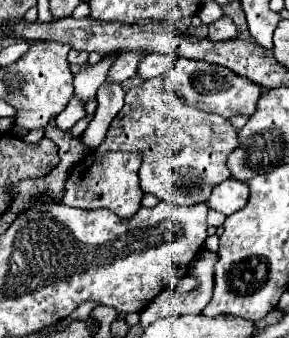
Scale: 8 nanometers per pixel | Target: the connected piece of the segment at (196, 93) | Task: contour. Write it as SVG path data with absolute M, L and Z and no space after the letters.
M178 58L174 68L166 72L166 90L176 92L182 100L188 102L188 106L200 108L204 112L214 112L224 118L230 118L236 114L252 116L256 112L258 98L262 96L262 88L246 80L244 76L238 76L232 70L222 66L214 66L208 62L194 62L188 58Z

